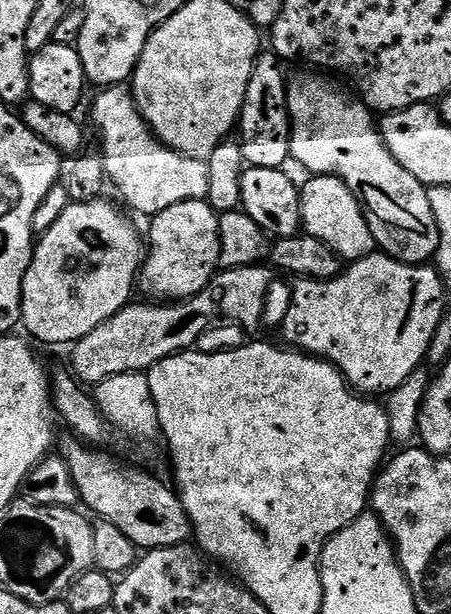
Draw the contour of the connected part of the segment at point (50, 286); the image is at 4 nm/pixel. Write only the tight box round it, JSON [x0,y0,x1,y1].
[20,200,142,346]

